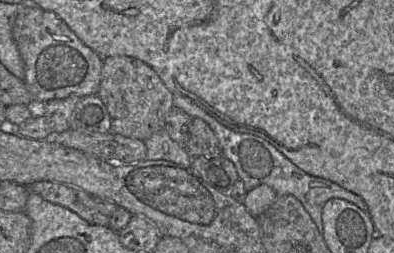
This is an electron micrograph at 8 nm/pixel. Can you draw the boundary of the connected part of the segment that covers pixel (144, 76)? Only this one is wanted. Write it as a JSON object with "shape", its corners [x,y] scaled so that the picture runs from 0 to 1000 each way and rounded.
{"shape":[[[327,221],[261,229],[246,372],[279,451],[279,522],[353,553],[373,553],[419,510],[419,466],[442,419],[439,372],[396,285],[363,241]]]}

